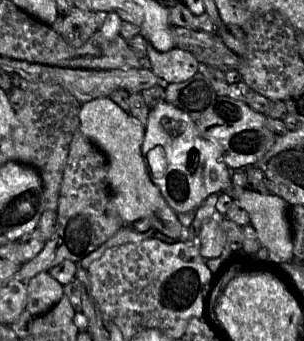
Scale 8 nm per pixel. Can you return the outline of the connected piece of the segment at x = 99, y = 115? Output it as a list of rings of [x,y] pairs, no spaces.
[[[109,97],[82,103],[80,131],[107,157],[110,203],[125,226],[148,219],[151,228],[179,241],[188,240],[189,228],[183,227],[178,214],[168,205],[159,188],[152,182],[143,159],[145,127]]]

